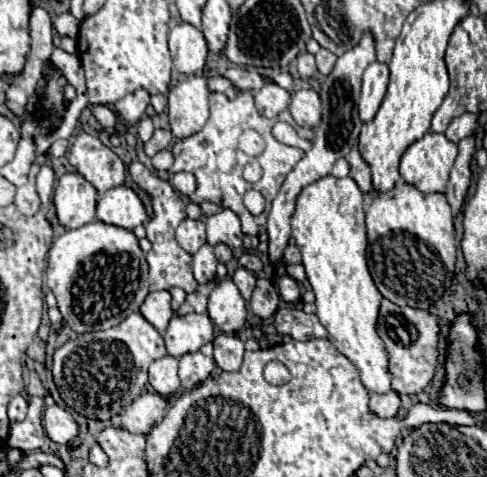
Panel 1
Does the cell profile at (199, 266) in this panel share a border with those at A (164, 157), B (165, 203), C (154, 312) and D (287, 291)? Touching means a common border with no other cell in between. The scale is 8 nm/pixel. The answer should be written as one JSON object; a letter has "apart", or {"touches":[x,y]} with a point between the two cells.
{"A":"apart","B":{"touches":[192,271]},"C":"apart","D":"apart"}

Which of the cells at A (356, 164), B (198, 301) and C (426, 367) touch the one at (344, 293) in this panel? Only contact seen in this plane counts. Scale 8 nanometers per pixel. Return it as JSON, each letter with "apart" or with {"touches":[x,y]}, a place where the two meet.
{"A":{"touches":[357,185]},"B":"apart","C":{"touches":[383,344]}}

